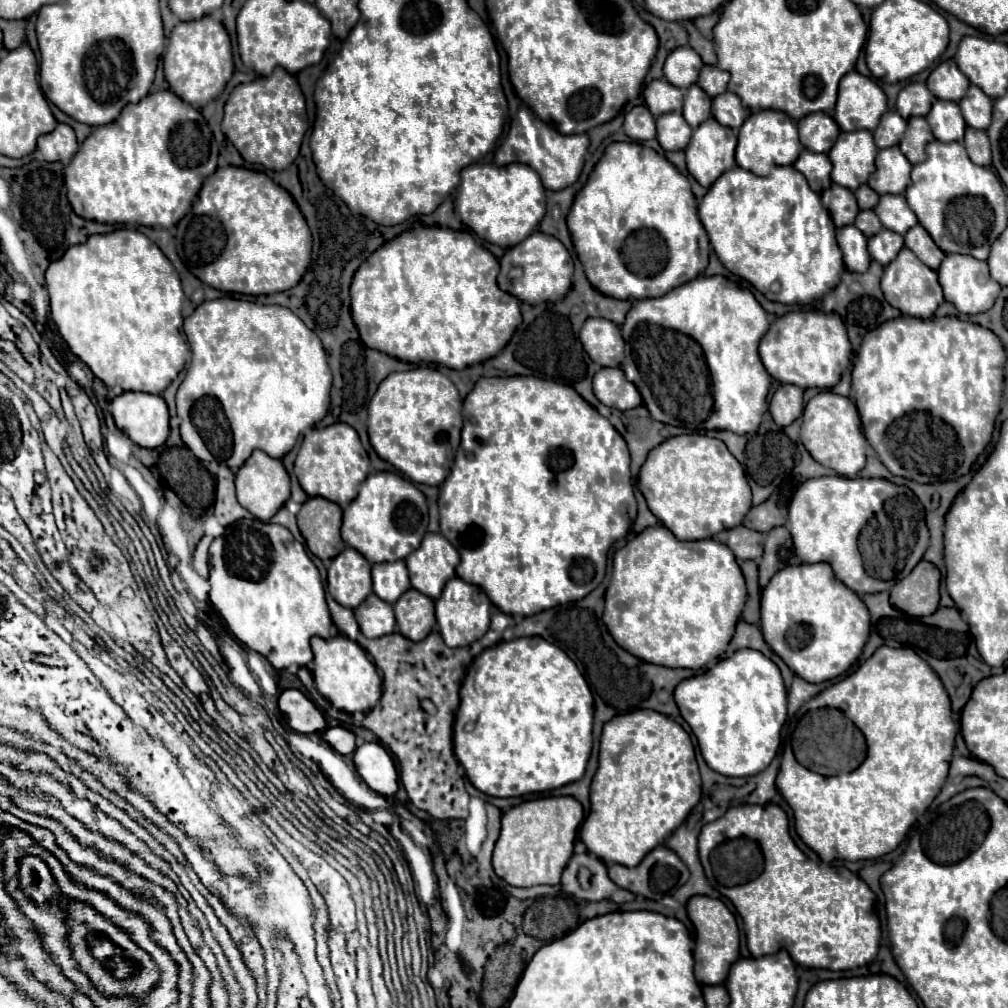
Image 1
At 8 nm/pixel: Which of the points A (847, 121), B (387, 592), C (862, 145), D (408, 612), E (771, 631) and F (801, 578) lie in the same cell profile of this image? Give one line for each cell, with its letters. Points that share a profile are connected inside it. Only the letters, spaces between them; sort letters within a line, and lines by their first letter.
A
B
C
D
E F

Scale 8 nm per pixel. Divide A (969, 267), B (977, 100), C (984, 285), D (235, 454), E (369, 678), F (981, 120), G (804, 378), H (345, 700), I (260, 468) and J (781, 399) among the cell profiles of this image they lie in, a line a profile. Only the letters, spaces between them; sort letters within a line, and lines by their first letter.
A C
B F
D
E H
G
I
J

